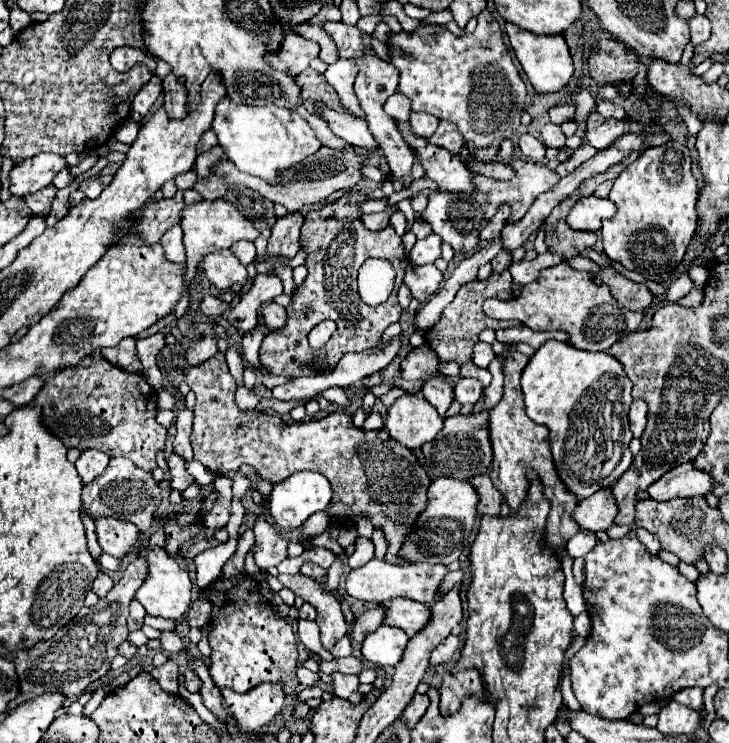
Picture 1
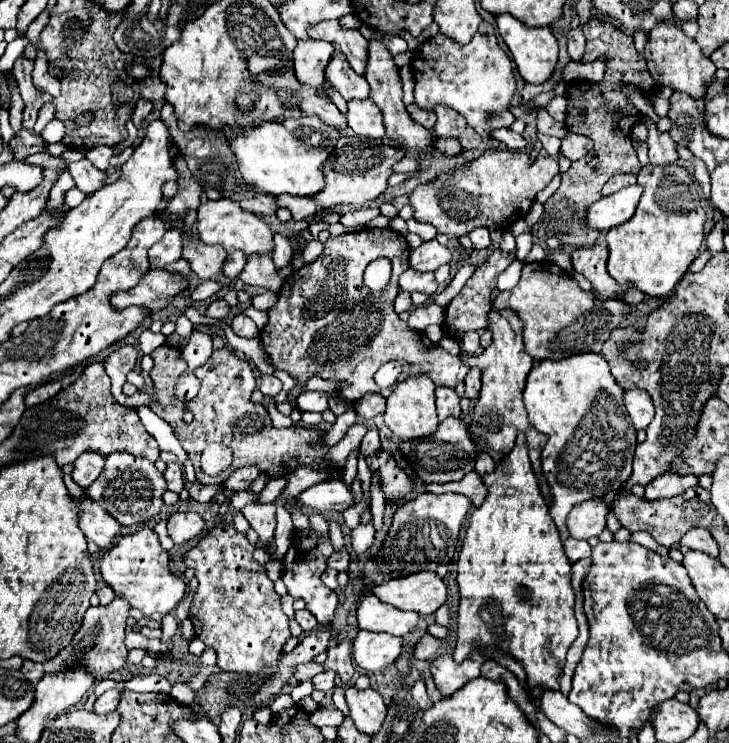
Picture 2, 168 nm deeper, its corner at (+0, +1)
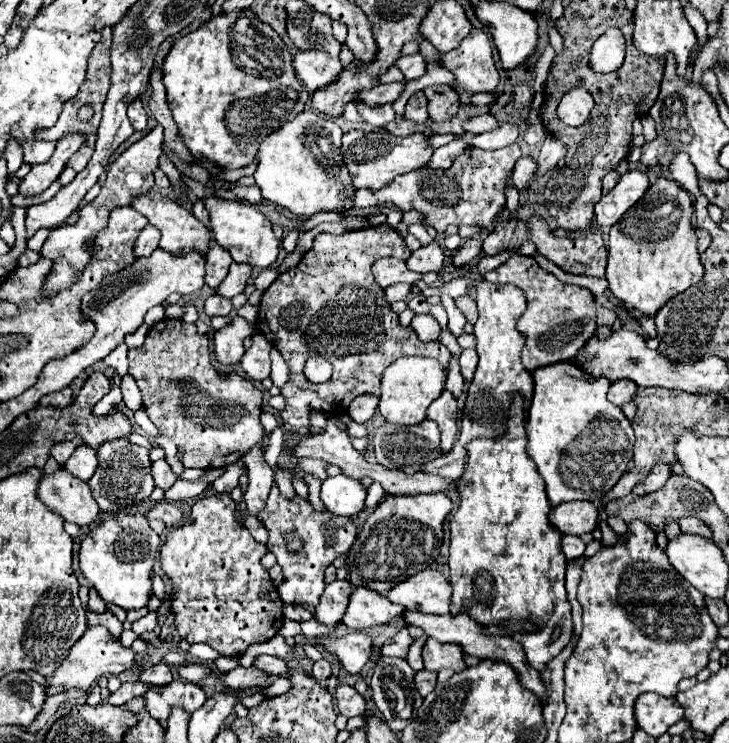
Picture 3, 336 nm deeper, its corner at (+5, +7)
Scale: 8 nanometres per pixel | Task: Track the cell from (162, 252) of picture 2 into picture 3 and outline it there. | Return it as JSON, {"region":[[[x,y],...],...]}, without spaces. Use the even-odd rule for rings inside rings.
{"region":[[[146,225],[138,239],[134,241],[134,255],[136,257],[150,257],[154,249],[158,249],[158,241],[160,241],[160,231],[152,225]]]}

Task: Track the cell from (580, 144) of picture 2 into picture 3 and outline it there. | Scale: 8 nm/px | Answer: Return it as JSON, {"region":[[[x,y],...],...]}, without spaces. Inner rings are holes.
{"region":[[[548,135],[540,147],[540,155],[538,155],[538,169],[536,169],[536,177],[546,175],[548,171],[556,169],[558,161],[564,157],[564,145],[560,145],[556,141],[556,137]]]}

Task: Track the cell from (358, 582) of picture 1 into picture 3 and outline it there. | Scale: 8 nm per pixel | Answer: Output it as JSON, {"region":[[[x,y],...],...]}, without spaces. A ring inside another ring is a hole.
{"region":[[[424,569],[388,591],[388,599],[412,611],[448,615],[452,587],[440,571]]]}

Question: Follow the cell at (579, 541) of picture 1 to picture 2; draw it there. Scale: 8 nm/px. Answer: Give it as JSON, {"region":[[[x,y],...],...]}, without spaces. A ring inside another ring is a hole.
{"region":[[[567,539],[565,543],[565,555],[571,561],[579,561],[591,555],[591,545],[587,541],[579,541],[579,539]]]}

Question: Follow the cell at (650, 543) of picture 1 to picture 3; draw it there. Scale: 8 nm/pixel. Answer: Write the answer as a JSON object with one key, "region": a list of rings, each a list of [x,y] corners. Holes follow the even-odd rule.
{"region":[[[680,517],[680,519],[678,519],[678,525],[680,525],[680,529],[682,529],[684,533],[698,533],[698,535],[702,535],[702,537],[712,537],[712,531],[708,529],[708,525],[702,523],[702,521],[696,519],[696,517]]]}

